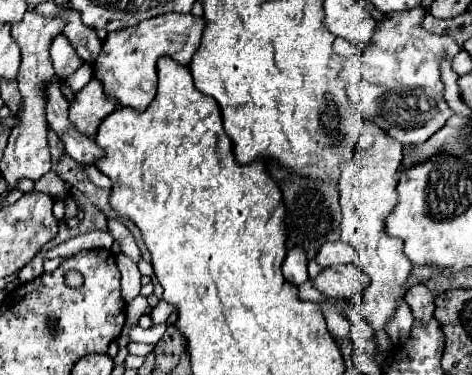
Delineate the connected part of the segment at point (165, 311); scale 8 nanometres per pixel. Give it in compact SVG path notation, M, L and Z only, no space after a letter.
M159 300L159 304L153 308L153 312L151 312L151 320L155 322L155 324L159 324L159 322L165 322L169 316L171 316L171 312L175 310L175 306L171 306L171 304L167 304L165 300Z

